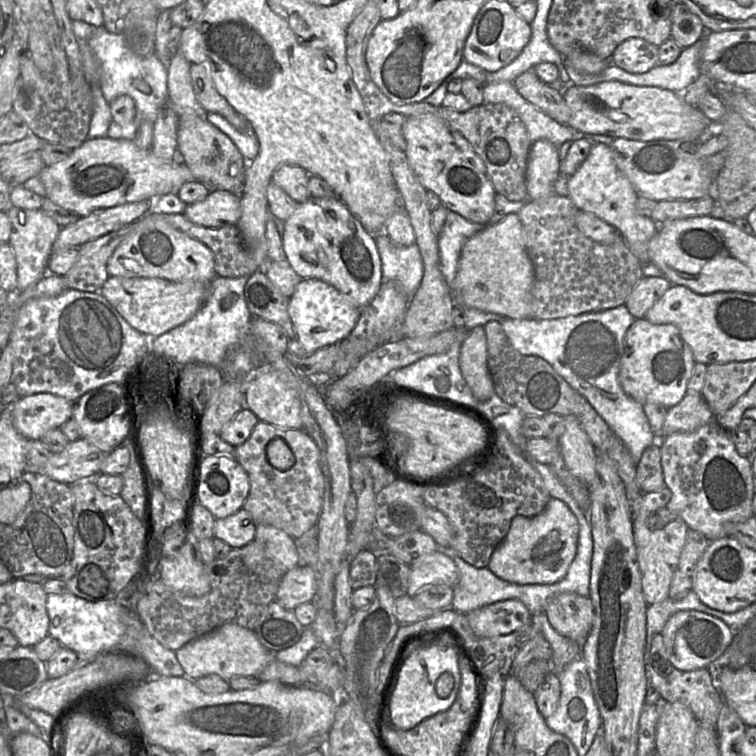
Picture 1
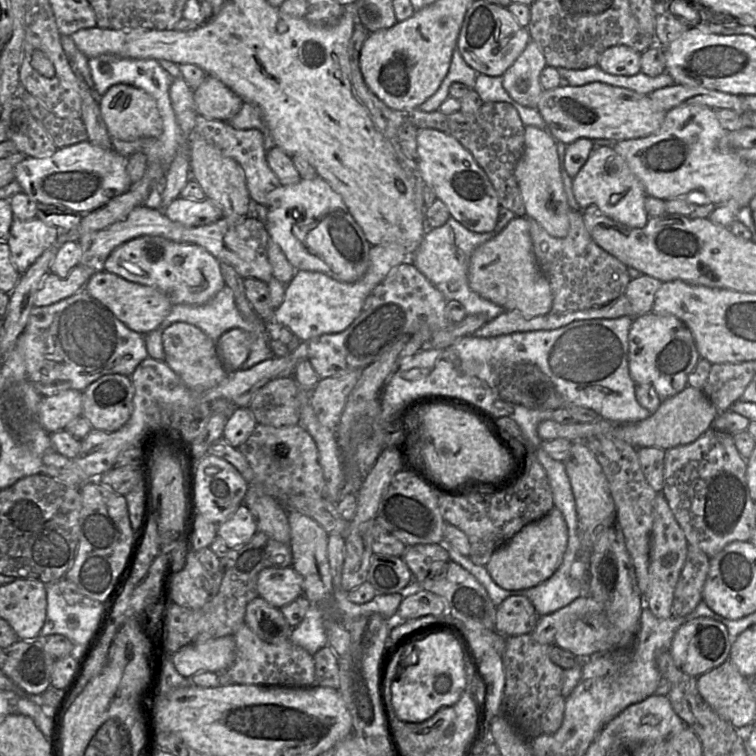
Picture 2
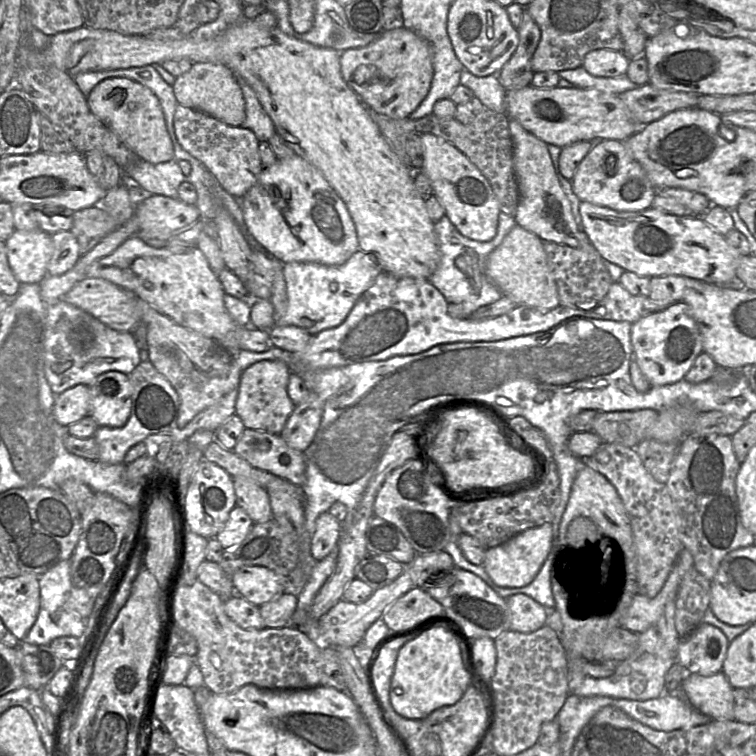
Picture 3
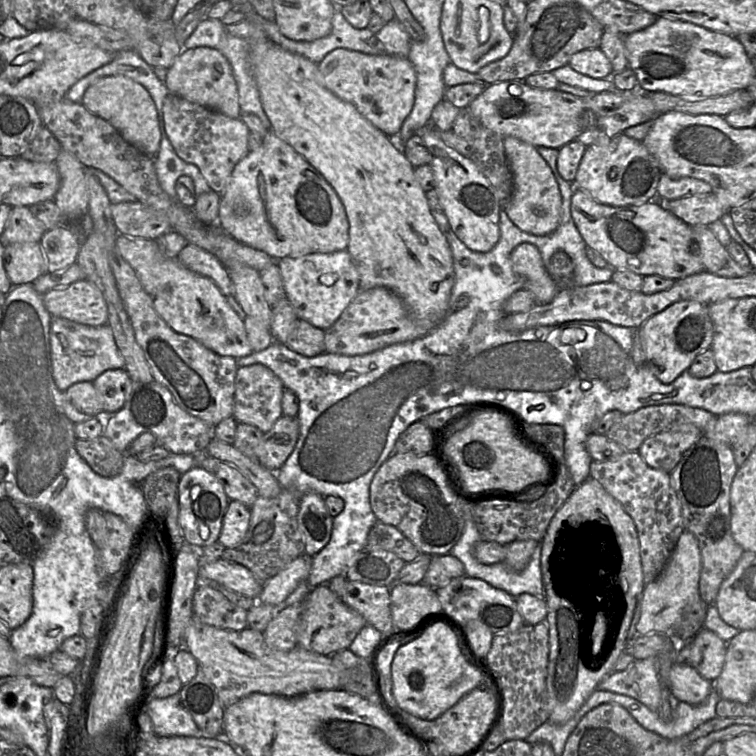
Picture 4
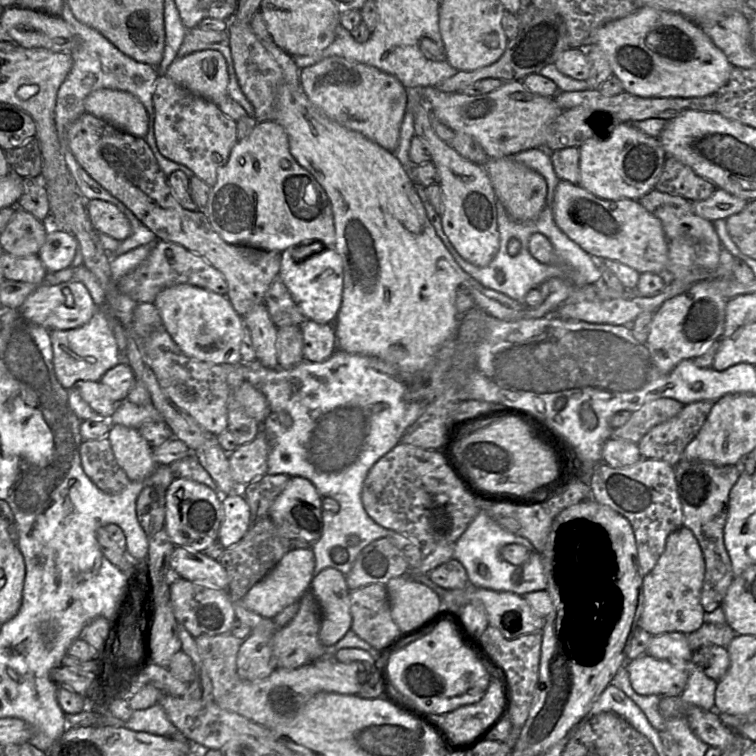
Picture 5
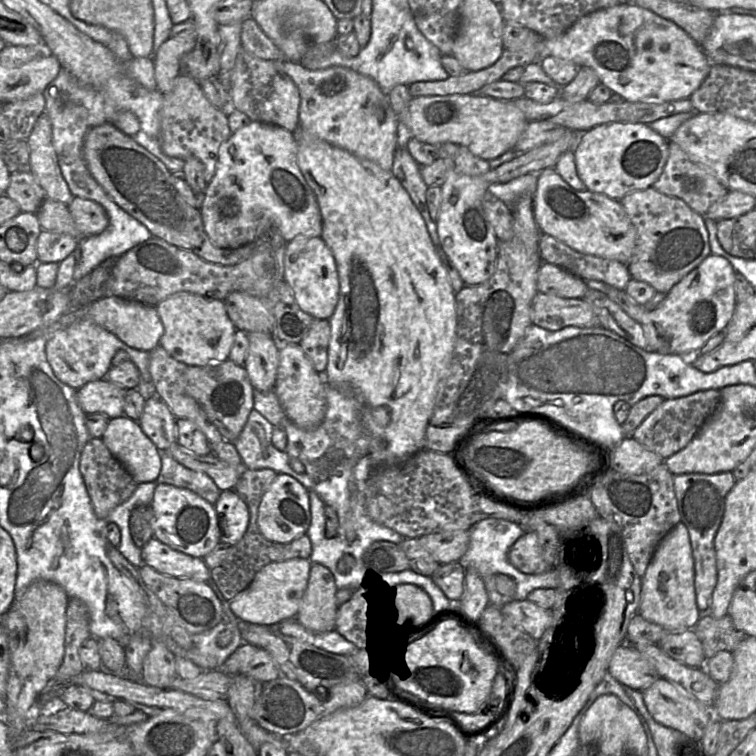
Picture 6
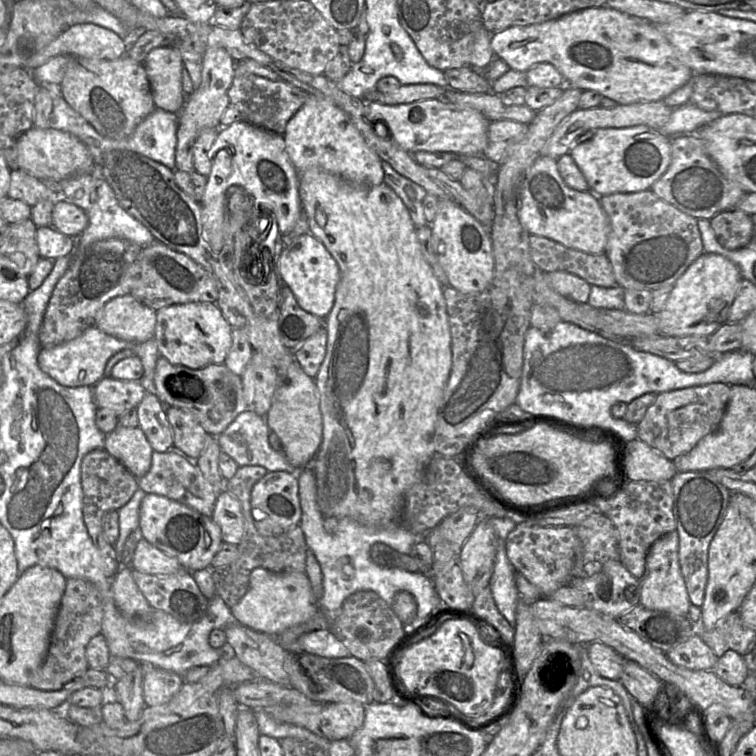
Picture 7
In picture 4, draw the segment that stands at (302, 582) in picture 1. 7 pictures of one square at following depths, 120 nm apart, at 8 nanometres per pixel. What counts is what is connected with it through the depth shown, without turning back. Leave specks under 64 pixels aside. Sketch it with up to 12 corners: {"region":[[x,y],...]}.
{"region":[[217,559],[199,566],[200,583],[217,582],[256,600],[263,583],[243,565]]}

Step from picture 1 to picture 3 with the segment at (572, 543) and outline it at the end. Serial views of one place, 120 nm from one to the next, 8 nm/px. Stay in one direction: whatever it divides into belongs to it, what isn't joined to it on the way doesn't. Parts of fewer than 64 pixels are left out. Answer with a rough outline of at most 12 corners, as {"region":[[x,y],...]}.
{"region":[[552,523],[488,548],[483,567],[496,585],[534,580],[552,544]]}

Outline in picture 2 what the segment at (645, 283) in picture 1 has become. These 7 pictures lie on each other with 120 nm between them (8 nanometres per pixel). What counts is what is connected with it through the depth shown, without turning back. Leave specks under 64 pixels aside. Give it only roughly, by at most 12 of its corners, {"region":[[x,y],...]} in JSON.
{"region":[[647,275],[629,282],[625,295],[634,316],[652,311],[662,282]]}

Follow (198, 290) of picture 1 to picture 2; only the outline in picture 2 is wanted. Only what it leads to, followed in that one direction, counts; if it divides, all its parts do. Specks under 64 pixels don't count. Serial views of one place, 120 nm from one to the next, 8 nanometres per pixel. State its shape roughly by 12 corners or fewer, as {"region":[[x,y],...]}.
{"region":[[104,270],[84,289],[140,334],[173,307],[159,290]]}

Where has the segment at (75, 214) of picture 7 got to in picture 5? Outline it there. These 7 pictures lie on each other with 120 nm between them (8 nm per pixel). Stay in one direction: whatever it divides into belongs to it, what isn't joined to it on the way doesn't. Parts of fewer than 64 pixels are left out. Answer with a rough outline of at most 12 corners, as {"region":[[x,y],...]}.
{"region":[[103,200],[86,203],[99,234],[118,241],[131,233],[125,215]]}

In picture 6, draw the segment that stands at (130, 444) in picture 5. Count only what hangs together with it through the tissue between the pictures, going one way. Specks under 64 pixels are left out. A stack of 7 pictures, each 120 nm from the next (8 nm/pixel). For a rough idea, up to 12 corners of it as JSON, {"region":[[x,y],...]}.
{"region":[[110,419],[101,439],[137,483],[156,481],[162,452],[139,421]]}

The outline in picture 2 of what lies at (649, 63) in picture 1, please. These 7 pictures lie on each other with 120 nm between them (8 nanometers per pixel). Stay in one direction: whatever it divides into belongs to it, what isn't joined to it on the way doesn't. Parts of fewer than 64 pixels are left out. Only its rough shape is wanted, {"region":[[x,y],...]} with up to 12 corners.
{"region":[[616,45],[601,54],[597,65],[609,74],[641,72],[641,54]]}

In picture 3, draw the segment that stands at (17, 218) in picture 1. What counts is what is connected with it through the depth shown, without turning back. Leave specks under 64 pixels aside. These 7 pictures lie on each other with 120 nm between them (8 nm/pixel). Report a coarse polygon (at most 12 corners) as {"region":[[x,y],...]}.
{"region":[[15,229],[5,240],[21,284],[40,283],[52,234]]}

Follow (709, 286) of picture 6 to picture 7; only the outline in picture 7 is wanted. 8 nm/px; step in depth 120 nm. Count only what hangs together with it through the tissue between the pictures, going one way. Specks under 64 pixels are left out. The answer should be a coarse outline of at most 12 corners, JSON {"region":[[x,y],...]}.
{"region":[[703,253],[653,314],[664,336],[709,337],[742,280]]}

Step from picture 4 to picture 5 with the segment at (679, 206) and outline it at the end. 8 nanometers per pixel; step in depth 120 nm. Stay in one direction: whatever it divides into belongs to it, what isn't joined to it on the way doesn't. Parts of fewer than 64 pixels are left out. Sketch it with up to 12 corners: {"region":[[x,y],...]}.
{"region":[[725,190],[692,202],[694,212],[711,222],[741,212],[749,201]]}

